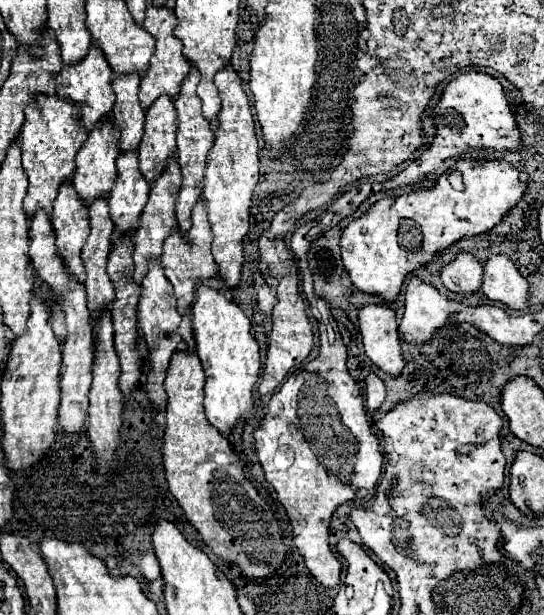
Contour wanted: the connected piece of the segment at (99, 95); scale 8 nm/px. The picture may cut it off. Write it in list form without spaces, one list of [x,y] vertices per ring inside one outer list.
[[[93,44],[81,62],[61,68],[61,72],[55,78],[57,94],[61,98],[77,104],[81,108],[81,120],[83,120],[85,128],[93,130],[93,126],[113,110],[113,102],[115,102],[115,94],[111,90],[113,78],[115,78],[115,74],[111,70],[111,66],[105,62],[105,54],[101,54],[101,48],[97,44]]]

